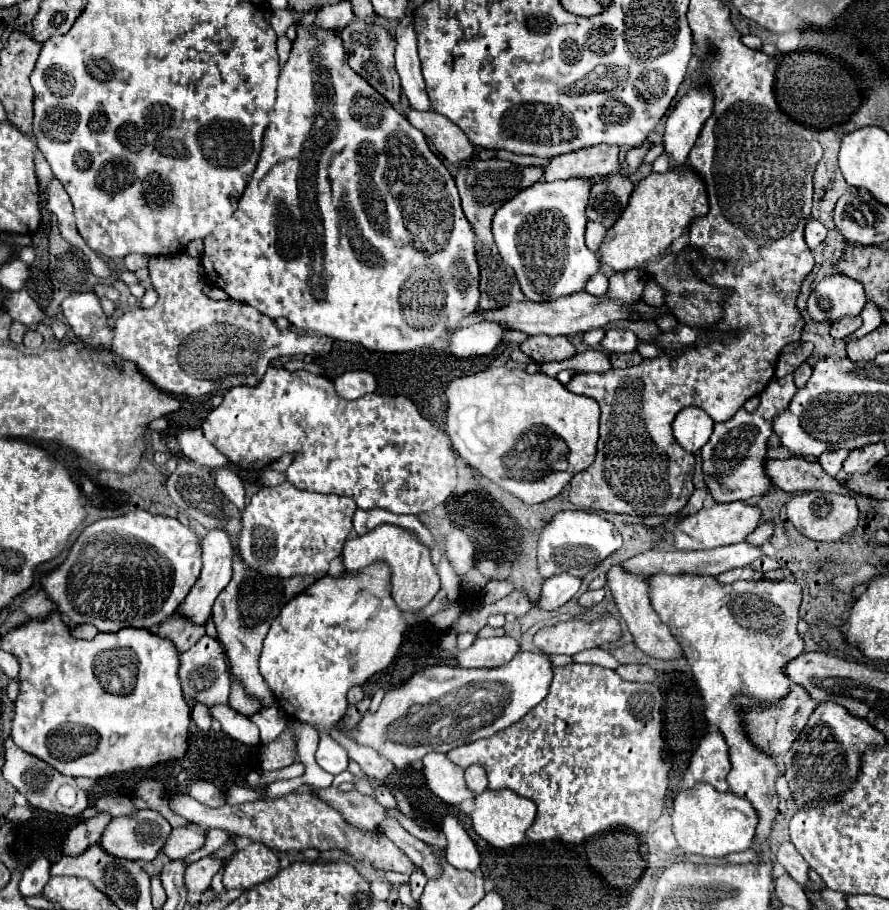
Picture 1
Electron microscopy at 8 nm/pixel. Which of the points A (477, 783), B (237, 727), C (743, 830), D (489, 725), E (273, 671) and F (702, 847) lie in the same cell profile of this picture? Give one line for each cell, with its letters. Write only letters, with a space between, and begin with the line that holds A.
A
B
C F
D
E

